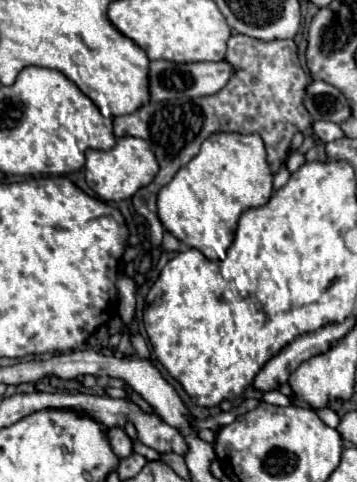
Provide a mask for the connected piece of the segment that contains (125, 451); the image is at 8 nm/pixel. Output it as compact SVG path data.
M111 428L111 430L107 430L107 434L109 434L109 440L111 440L113 452L115 452L119 458L129 458L131 452L133 452L133 442L131 442L131 438L129 438L121 428Z

